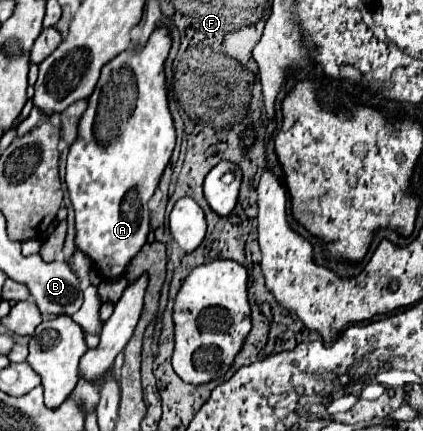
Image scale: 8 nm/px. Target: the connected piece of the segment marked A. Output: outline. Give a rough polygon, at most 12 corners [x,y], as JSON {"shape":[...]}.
{"shape":[[166,28],[102,76],[70,146],[76,246],[106,280],[174,150]]}

